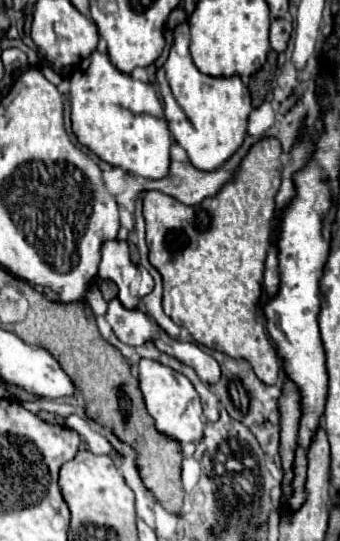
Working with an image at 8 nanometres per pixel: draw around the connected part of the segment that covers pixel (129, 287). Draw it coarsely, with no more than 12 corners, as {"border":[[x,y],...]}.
{"border":[[106,241],[98,275],[118,285],[122,307],[136,309],[146,283],[124,241]]}

